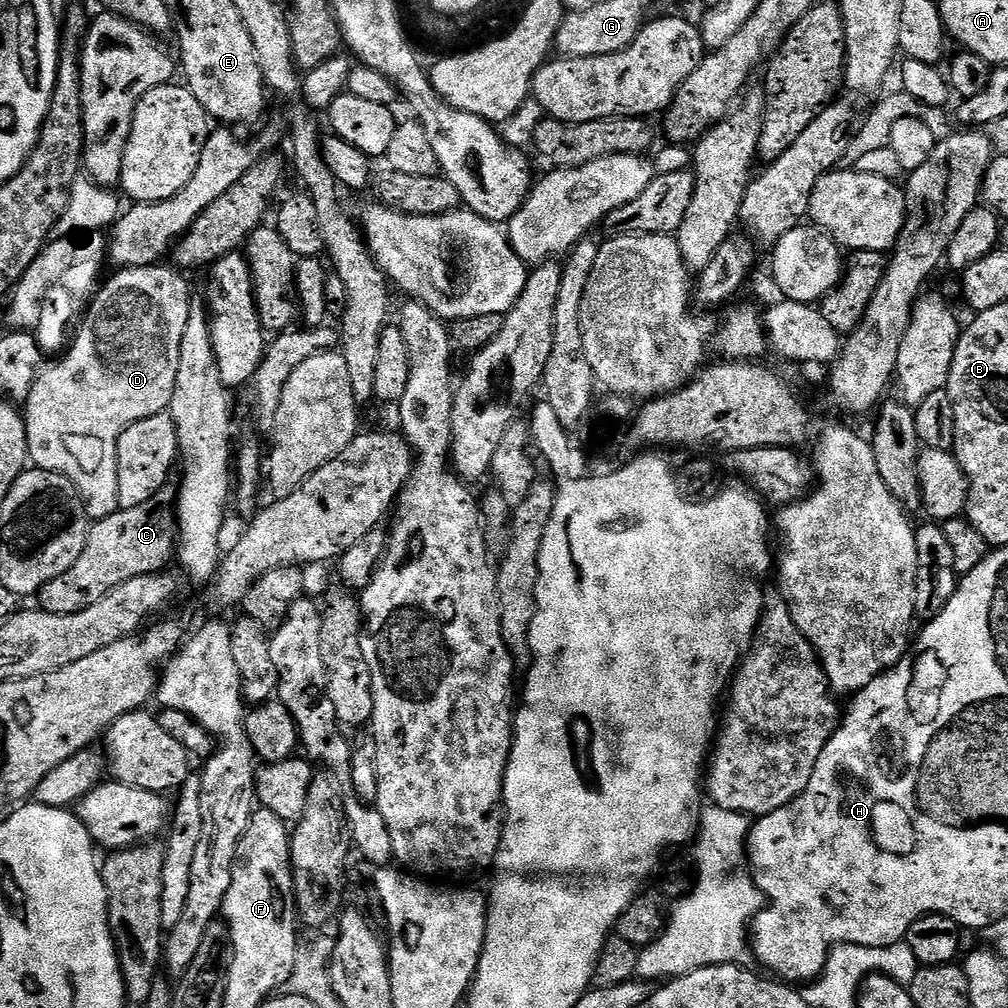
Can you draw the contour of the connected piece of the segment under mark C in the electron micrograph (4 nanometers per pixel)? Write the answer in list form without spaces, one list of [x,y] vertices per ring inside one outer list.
[[[161,490],[151,500],[142,502],[142,506],[120,508],[114,514],[95,521],[88,529],[88,545],[78,554],[78,562],[66,570],[66,574],[56,576],[54,582],[46,582],[46,586],[38,594],[39,607],[50,614],[68,614],[82,610],[86,606],[94,606],[98,598],[110,594],[114,586],[126,582],[130,578],[145,576],[151,572],[167,569],[168,559],[173,559],[178,548],[178,525],[174,515],[174,496],[168,490]]]

